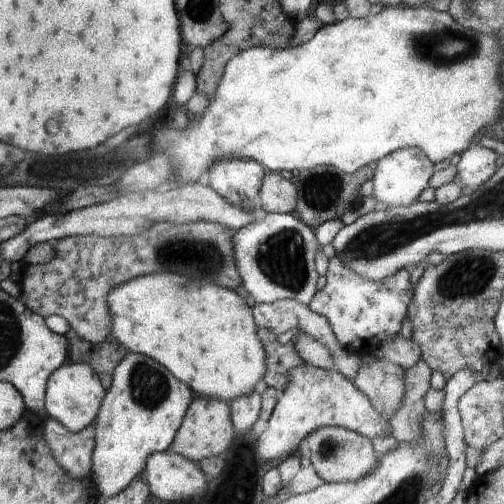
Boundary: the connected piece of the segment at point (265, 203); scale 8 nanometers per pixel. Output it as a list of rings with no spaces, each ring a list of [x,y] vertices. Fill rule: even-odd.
[[[266,172],[259,192],[259,206],[266,213],[291,213],[297,205],[294,184],[278,172]]]

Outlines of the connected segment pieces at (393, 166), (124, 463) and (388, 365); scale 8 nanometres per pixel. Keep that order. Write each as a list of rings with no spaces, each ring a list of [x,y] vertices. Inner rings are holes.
[[[416,146],[400,148],[377,160],[377,163],[373,172],[374,192],[371,196],[388,209],[410,206],[412,202],[418,201],[418,196],[428,187],[428,181],[434,174],[434,163]]]
[[[126,353],[114,369],[112,384],[101,400],[100,410],[93,423],[96,436],[90,476],[96,482],[96,488],[101,496],[114,496],[122,492],[132,480],[143,476],[144,466],[150,455],[169,450],[194,397],[187,384],[182,381],[178,382],[174,374],[168,368],[164,368],[160,362],[142,354]]]
[[[388,360],[362,364],[354,376],[356,388],[371,400],[380,415],[391,417],[404,398],[404,369]]]

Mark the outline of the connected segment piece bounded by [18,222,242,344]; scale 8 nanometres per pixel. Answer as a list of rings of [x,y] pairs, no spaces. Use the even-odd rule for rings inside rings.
[[[162,222],[150,224],[148,232],[132,236],[66,236],[52,242],[56,256],[50,262],[34,266],[22,264],[18,300],[42,318],[54,314],[62,316],[80,338],[92,344],[104,343],[112,330],[112,315],[106,298],[114,288],[132,278],[176,272],[230,290],[242,285],[234,258],[233,233],[220,223]]]

